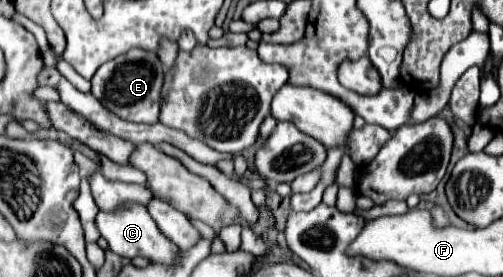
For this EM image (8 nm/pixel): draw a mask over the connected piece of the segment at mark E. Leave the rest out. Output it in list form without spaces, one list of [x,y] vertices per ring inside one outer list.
[[[131,48],[129,52],[117,56],[111,62],[99,66],[91,78],[91,94],[113,114],[129,122],[159,122],[161,108],[161,86],[163,86],[165,68],[155,52],[143,48]]]

